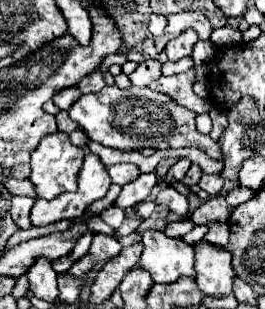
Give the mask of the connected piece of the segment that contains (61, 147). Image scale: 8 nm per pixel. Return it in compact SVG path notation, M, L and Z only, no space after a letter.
M55 132L45 136L31 154L31 182L39 198L55 198L61 192L71 192L77 186L83 150L73 146L69 134Z

